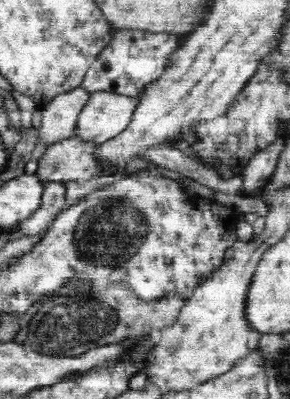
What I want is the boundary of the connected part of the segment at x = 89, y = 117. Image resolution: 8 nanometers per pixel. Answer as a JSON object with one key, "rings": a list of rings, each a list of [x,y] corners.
{"rings":[[[107,92],[88,94],[87,101],[77,115],[72,137],[93,144],[107,141],[123,131],[135,105],[137,97]]]}

